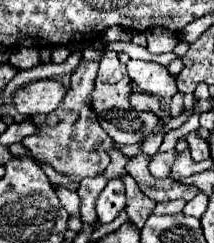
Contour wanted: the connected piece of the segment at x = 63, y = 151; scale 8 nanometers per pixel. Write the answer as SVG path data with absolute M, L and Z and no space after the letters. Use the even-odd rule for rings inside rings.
M97 62L89 64L79 64L77 70L71 74L71 80L75 80L75 86L69 88L63 106L57 110L49 112L47 116L31 116L35 124L39 124L39 134L27 136L27 140L21 140L21 144L29 150L29 154L41 162L49 164L57 172L65 174L73 182L79 182L85 176L95 176L99 172L104 172L109 164L107 148L117 146L107 132L103 132L99 118L95 116L93 104L91 104L91 92L95 90L95 76L97 76ZM87 170L91 170L87 174Z

